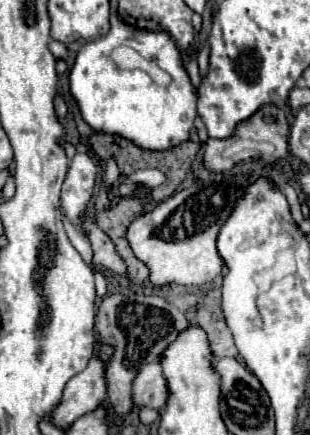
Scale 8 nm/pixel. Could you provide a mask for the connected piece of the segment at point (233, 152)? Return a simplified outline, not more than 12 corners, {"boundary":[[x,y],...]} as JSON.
{"boundary":[[264,106],[228,140],[208,140],[204,168],[288,156],[288,112]]}

